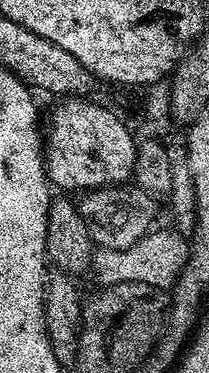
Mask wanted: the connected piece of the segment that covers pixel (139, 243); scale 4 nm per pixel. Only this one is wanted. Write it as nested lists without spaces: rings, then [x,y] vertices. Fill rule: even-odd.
[[[177,229],[149,231],[124,249],[99,247],[93,251],[90,268],[99,285],[113,286],[118,283],[142,282],[163,290],[175,285],[180,271],[187,265],[190,253],[189,241]]]

